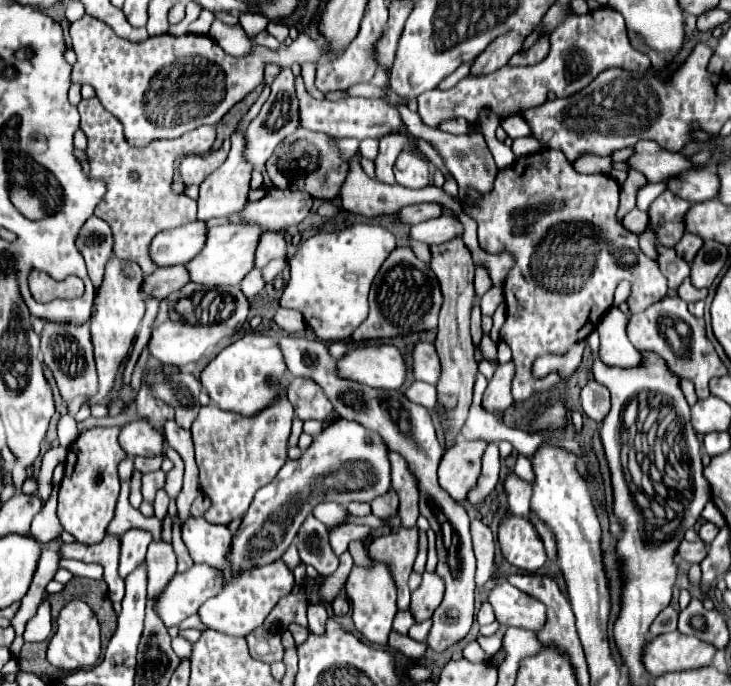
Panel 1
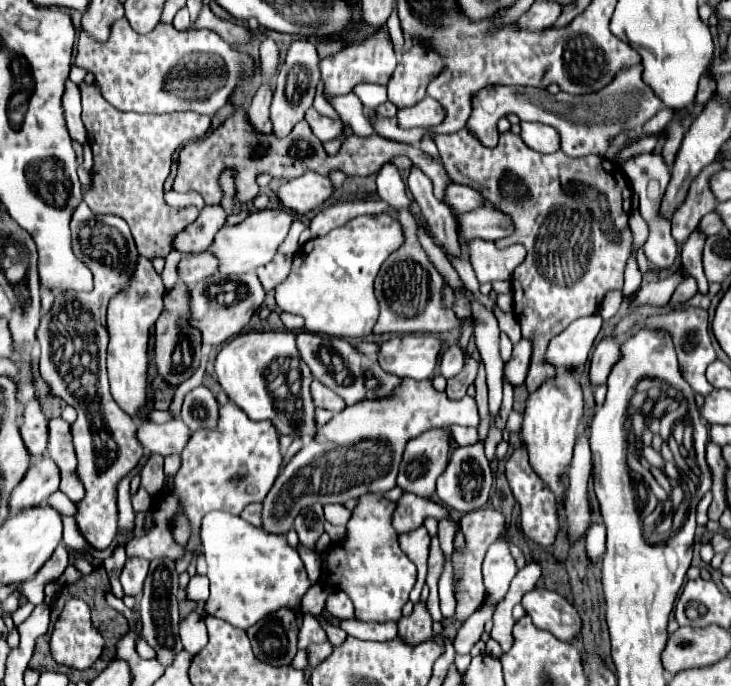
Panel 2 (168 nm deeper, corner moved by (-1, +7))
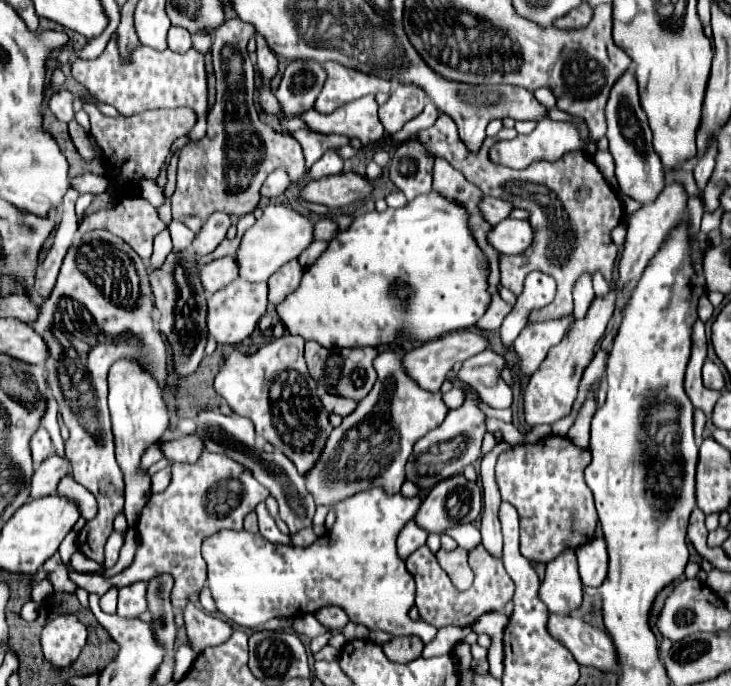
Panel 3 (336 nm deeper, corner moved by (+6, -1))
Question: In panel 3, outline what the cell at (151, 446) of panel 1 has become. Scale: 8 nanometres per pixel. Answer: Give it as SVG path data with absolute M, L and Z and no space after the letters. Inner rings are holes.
M189 434L189 436L161 442L161 452L171 462L195 462L203 452L203 442L201 438Z

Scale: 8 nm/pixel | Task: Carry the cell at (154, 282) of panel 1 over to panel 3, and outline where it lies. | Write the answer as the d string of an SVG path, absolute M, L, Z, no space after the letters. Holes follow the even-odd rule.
M233 256L213 260L199 268L199 280L203 282L203 290L207 290L207 294L221 290L233 278L237 278L237 262Z

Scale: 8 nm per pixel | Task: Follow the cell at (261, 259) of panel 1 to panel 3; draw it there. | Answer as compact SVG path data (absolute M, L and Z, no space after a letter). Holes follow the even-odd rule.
M325 218L314 226L314 240L330 241L335 236L337 225L330 218Z

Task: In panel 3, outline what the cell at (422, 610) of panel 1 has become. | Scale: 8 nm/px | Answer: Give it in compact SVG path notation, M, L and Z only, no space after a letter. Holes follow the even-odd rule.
M397 636L389 642L385 642L383 650L385 650L385 654L391 662L405 664L405 662L411 662L411 660L419 658L421 652L423 652L423 646L425 644L419 636Z

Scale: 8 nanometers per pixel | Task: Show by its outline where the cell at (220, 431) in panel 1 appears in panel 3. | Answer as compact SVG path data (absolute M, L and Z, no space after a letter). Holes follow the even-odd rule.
M203 452L195 464L173 464L171 484L161 494L153 494L139 516L135 526L139 546L131 566L109 580L99 572L81 574L75 570L69 572L69 578L87 592L103 596L111 586L121 588L135 580L149 580L161 572L169 572L175 578L171 602L175 608L185 608L189 594L199 592L207 578L205 560L201 556L203 538L221 528L241 530L245 514L253 512L267 496L265 486L261 486L245 466L239 466L239 462L225 454Z

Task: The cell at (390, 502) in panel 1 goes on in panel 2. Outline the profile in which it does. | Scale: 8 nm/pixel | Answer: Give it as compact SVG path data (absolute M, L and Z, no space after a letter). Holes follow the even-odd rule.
M406 492L398 500L398 510L394 512L394 528L398 530L398 534L412 532L424 526L424 520L428 516L436 520L444 520L444 518L450 518L450 512L430 498L420 498L412 492Z

